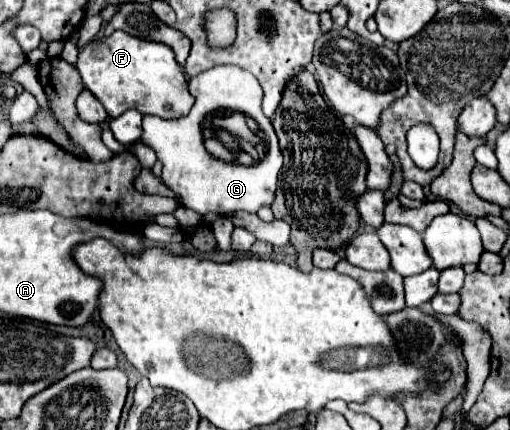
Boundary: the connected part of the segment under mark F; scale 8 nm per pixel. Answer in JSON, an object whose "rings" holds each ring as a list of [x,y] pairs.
{"rings":[[[122,30],[86,44],[78,54],[76,70],[80,72],[80,78],[88,88],[84,88],[76,100],[78,116],[84,122],[100,124],[108,116],[116,118],[130,108],[160,118],[182,118],[190,112],[194,104],[194,96],[188,90],[184,68],[176,62],[172,48],[160,42],[130,36]]]}

